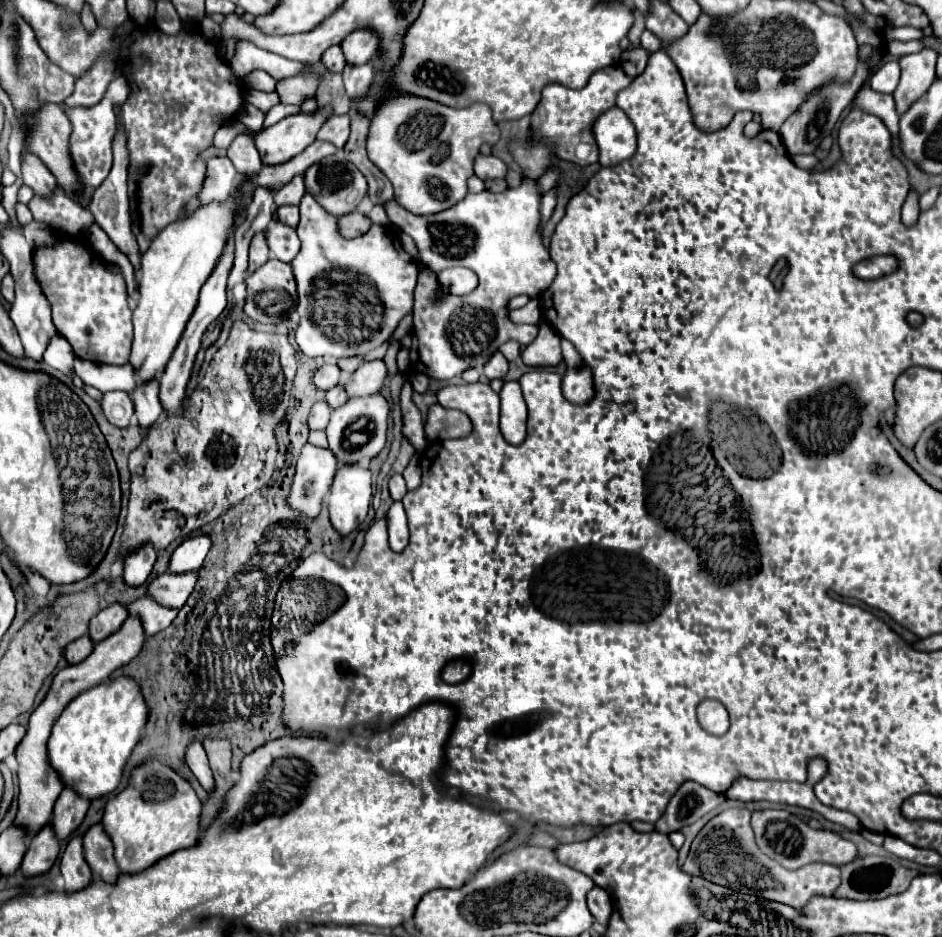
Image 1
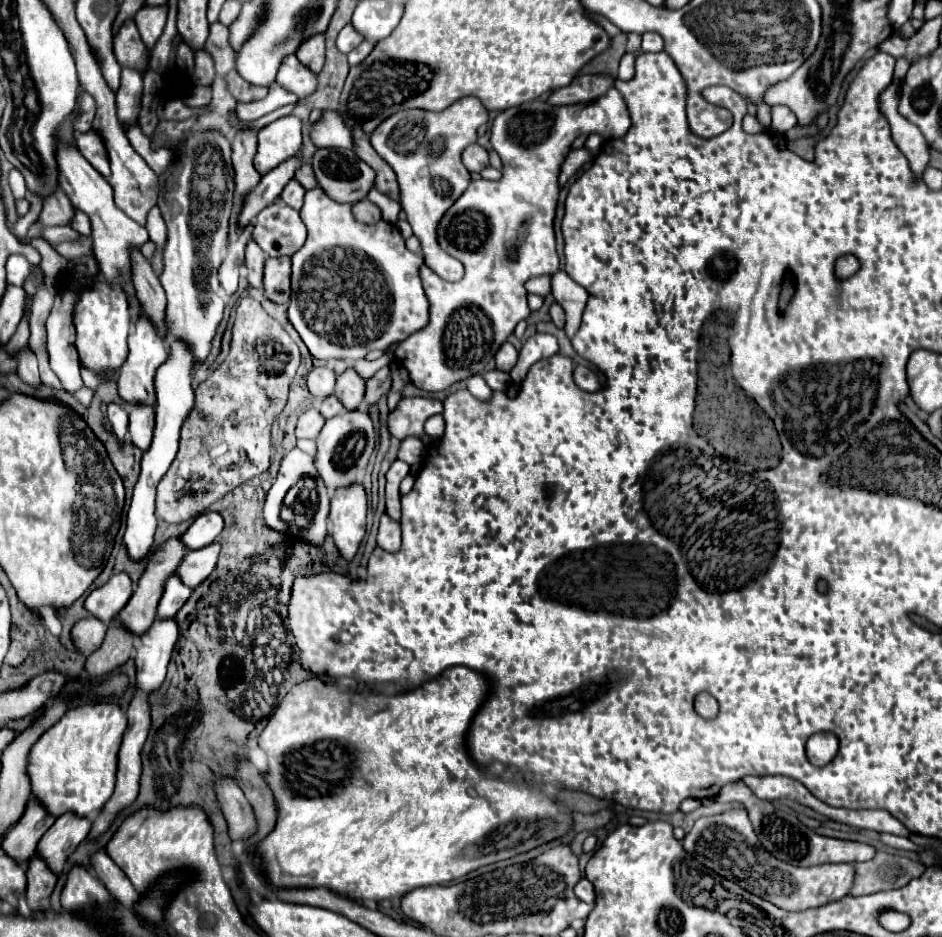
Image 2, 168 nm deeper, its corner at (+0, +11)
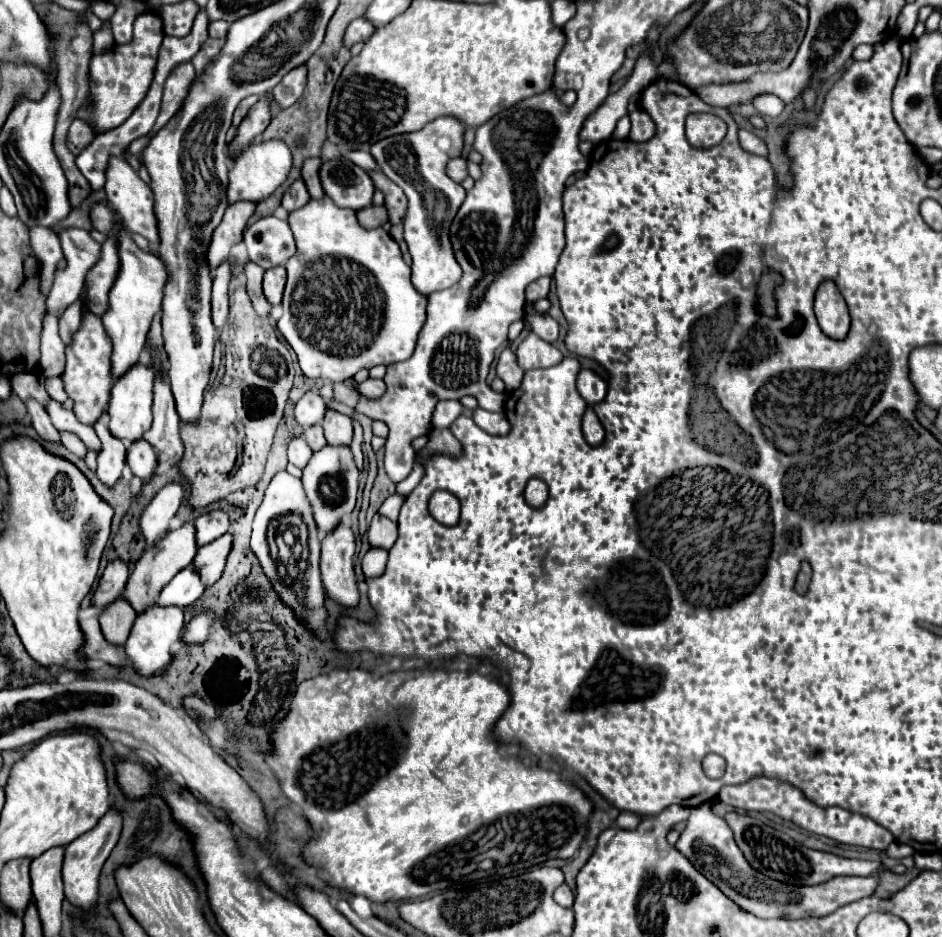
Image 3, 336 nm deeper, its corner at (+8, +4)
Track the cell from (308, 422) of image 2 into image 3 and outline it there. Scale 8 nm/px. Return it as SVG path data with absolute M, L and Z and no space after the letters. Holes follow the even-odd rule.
M294 436L288 444L288 460L298 466L298 468L304 468L308 464L312 456L312 448L308 446L306 438L304 436Z

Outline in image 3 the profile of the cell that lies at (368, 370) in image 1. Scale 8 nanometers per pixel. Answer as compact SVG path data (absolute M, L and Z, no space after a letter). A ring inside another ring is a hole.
M328 408L322 420L322 426L324 426L324 436L328 444L350 444L352 442L352 418L350 416Z

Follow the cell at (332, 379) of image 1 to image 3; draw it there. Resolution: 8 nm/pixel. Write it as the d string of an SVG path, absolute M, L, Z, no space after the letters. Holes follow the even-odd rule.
M308 390L296 402L296 408L294 408L294 416L296 416L298 424L302 424L304 428L318 424L322 420L324 412L326 412L326 402L324 402L324 398L320 396L318 390Z

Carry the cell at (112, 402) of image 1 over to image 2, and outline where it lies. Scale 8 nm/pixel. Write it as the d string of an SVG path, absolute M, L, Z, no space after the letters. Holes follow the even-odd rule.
M108 405L108 419L112 423L112 433L118 439L118 445L124 445L124 439L128 435L128 413L122 405Z

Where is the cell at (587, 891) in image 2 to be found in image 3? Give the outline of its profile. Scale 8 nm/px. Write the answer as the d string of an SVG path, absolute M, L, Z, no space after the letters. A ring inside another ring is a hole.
M562 884L562 886L554 892L554 900L556 900L560 906L564 906L564 908L572 908L572 904L574 904L574 894L572 894L572 890L568 888L568 884Z

